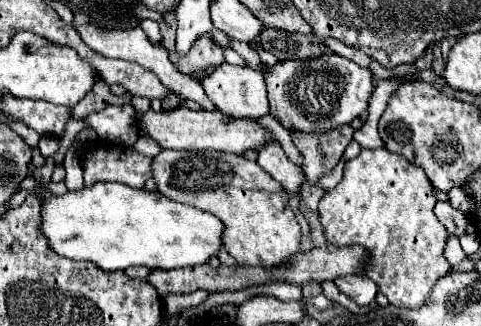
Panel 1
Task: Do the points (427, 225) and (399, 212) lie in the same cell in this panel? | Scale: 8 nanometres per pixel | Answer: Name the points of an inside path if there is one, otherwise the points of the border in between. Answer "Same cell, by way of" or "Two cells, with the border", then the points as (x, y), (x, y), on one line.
Same cell, by way of (417, 217)

